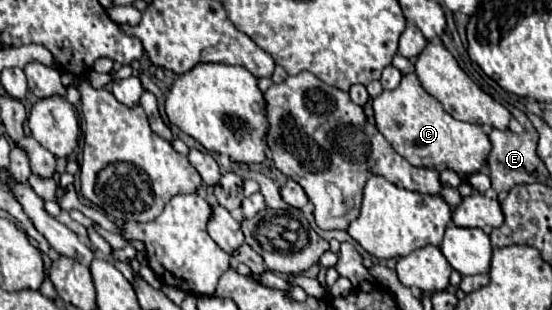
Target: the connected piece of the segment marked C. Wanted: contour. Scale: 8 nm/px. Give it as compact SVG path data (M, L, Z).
M405 74L397 90L383 90L373 100L373 112L377 130L415 168L433 168L437 172L449 168L459 176L469 176L481 170L491 152L491 142L483 128L447 114L439 100L423 90L415 74Z

